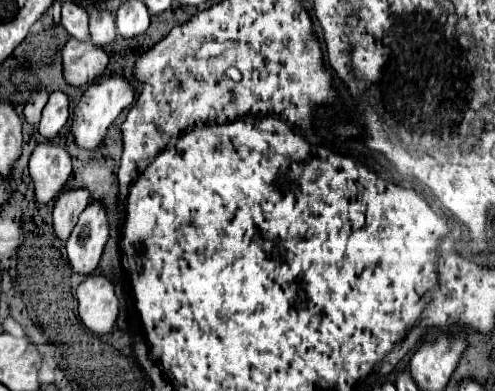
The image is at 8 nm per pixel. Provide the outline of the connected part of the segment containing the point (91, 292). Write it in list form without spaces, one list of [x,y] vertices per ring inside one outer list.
[[[86,276],[76,296],[82,324],[94,334],[108,334],[118,318],[118,298],[112,282],[104,276]]]

